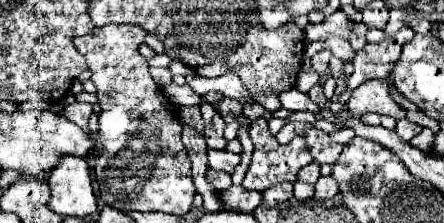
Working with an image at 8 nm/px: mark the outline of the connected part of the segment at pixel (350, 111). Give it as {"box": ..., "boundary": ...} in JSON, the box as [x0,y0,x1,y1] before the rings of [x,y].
{"box":[331,80,405,120],"boundary":[[[369,80],[361,84],[347,104],[333,102],[331,112],[337,118],[359,118],[367,112],[393,116],[395,120],[405,118],[405,110],[387,92],[387,80]]]}

